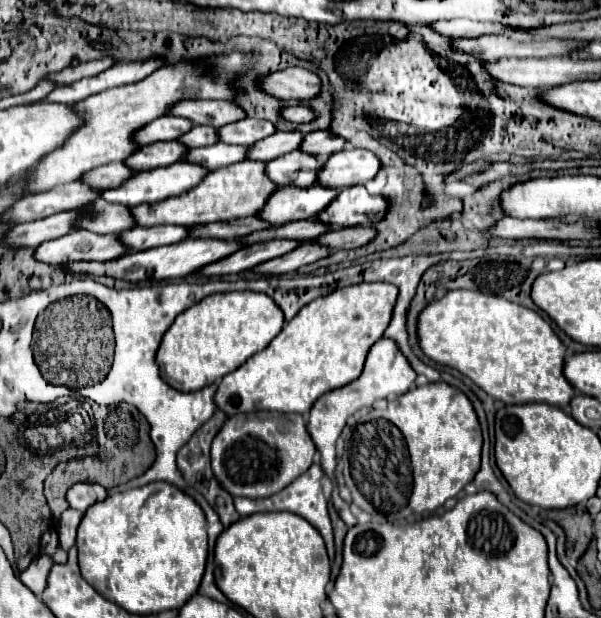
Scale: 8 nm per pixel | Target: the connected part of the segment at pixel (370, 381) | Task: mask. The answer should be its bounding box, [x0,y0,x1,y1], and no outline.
[307,338,415,476]

